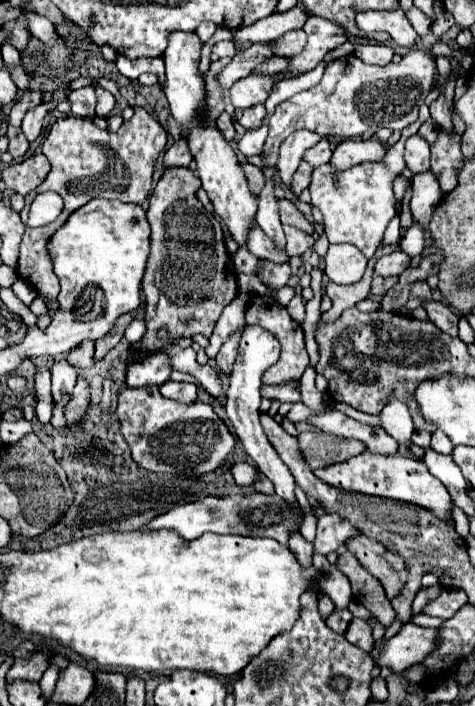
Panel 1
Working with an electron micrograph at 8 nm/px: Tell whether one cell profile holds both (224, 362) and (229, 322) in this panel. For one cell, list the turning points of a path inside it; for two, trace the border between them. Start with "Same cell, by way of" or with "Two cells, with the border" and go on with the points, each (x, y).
Two cells, with the border (215, 359), (225, 340), (230, 335), (240, 331)

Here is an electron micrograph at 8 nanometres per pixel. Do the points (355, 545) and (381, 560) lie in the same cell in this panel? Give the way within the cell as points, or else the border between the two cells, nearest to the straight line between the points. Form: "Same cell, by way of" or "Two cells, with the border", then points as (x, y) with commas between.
Same cell, by way of (363, 560)

